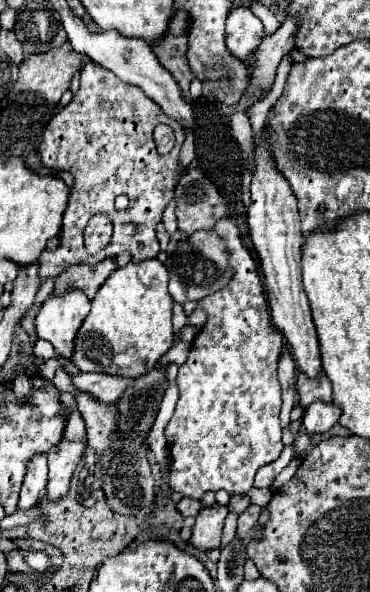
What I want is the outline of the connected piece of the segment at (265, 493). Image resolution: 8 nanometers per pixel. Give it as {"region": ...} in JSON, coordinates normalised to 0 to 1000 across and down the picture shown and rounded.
{"region":[[[678,824],[678,828],[668,831],[668,838],[678,841],[684,851],[695,851],[695,855],[722,855],[727,845],[732,845],[732,838],[738,838],[738,828],[732,828],[732,824]]]}

